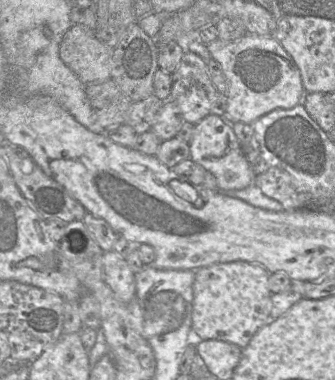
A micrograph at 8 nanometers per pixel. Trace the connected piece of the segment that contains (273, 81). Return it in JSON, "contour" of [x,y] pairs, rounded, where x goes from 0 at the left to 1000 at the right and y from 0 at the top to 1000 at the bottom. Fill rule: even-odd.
{"contour":[[[743,87],[701,108],[642,103],[618,126],[675,205],[675,292],[657,308],[687,326],[749,324],[821,287],[866,287],[893,274],[910,239],[899,195],[872,150],[812,92]]]}

